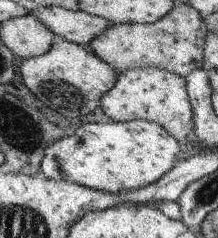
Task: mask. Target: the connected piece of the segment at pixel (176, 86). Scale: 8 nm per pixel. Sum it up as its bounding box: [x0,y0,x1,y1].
[100,67,194,141]

